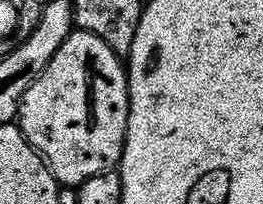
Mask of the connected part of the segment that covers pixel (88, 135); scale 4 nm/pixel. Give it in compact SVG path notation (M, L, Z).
M74 29L55 49L55 57L47 61L43 73L31 81L17 110L16 126L25 134L26 141L45 160L58 184L76 188L95 173L114 170L120 164L125 148L127 117L129 116L129 77L122 56L116 55L95 33Z

